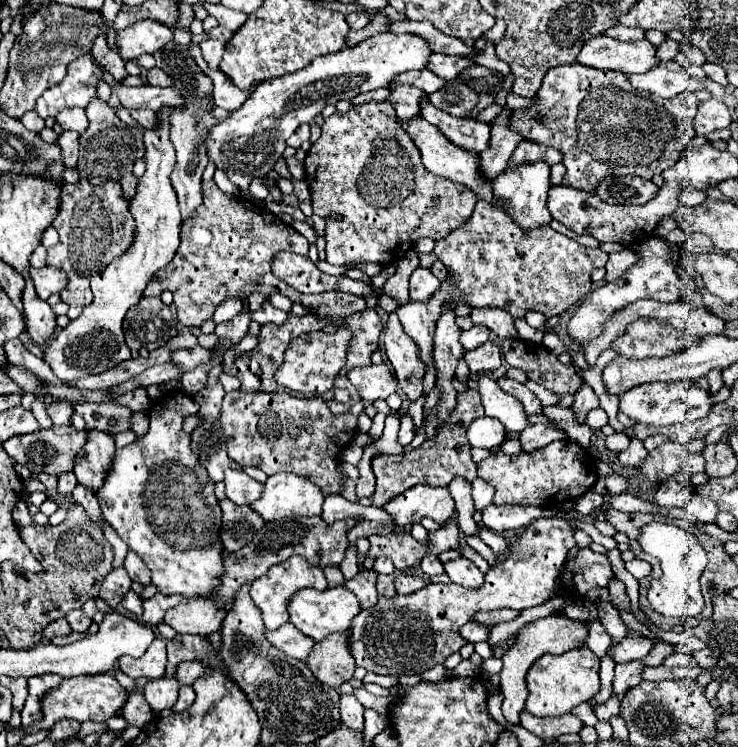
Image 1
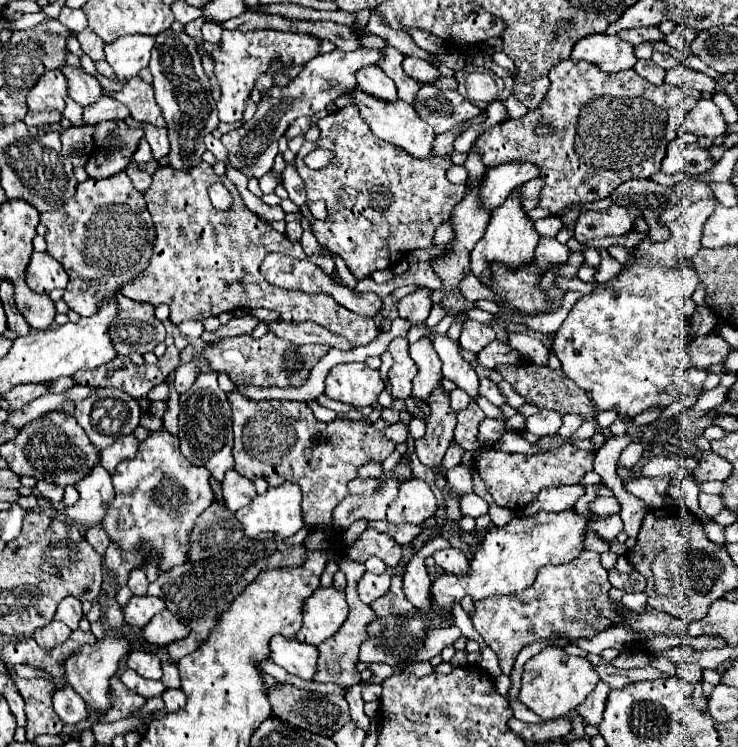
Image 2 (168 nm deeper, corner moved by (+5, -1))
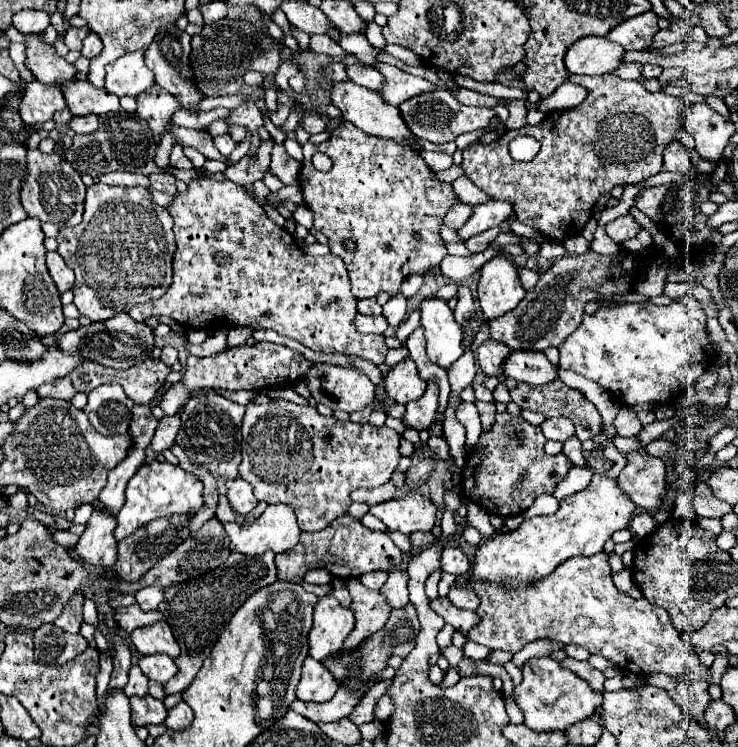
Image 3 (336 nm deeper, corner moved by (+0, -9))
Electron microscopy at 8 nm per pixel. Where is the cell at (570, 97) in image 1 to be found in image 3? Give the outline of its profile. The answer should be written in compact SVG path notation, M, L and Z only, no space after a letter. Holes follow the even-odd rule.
M571 75L573 83L583 85L589 95L583 103L567 111L553 111L539 125L527 125L519 131L505 131L497 141L481 145L473 143L463 149L463 171L465 175L487 195L493 199L509 201L517 219L529 227L533 227L541 237L549 241L563 243L569 237L581 235L585 223L593 217L595 203L601 195L609 193L615 185L631 185L645 181L647 177L661 171L661 155L663 149L675 141L675 133L681 127L681 113L685 109L685 101L681 97L667 95L663 91L649 93L639 81L625 81L615 75ZM517 135L531 135L541 143L541 151L533 161L521 163L509 155L509 141Z

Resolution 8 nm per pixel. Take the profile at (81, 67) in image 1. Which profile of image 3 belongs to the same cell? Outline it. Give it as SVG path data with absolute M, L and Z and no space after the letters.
M33 81L23 93L17 113L21 115L21 121L25 125L35 125L53 119L53 115L63 109L65 99L61 97L61 91L55 85L43 85L39 81Z

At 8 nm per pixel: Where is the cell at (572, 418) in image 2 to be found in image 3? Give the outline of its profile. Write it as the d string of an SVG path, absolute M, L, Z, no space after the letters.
M571 437L569 441L565 441L565 445L563 445L563 453L565 453L565 457L573 463L573 467L583 467L583 465L585 465L585 457L583 457L583 449L581 449L581 441L577 441L575 437Z

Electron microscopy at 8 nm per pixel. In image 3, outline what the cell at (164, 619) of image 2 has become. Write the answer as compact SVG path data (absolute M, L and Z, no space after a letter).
M165 621L147 625L147 627L139 627L131 633L131 641L135 645L135 649L141 655L153 655L153 653L167 653L169 657L177 657L179 655L179 645L173 637L171 627Z

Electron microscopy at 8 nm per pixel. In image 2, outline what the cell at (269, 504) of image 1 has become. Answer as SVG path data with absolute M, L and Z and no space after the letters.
M284 483L258 495L248 507L236 511L236 517L244 525L246 537L256 537L264 531L290 537L300 531L300 527L306 527L300 501L300 487L296 487L296 483Z

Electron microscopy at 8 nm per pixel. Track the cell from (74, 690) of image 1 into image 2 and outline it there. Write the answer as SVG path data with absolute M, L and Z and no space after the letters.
M112 677L110 687L112 687L112 707L98 715L98 721L102 721L102 723L112 723L112 721L124 719L132 711L140 709L146 703L140 695L132 693L130 689L126 689L118 677Z

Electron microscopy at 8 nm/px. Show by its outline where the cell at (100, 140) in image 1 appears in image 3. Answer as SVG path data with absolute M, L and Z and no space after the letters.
M29 33L25 41L25 67L37 81L53 85L75 79L75 67L55 53L55 47L41 41L41 33Z

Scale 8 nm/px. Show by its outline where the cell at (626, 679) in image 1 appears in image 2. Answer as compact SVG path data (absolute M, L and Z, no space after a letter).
M598 681L596 689L592 691L592 695L588 695L588 699L580 707L576 707L578 713L584 717L584 723L594 723L594 725L600 723L602 711L604 711L604 703L606 703L610 691L612 689L604 681Z

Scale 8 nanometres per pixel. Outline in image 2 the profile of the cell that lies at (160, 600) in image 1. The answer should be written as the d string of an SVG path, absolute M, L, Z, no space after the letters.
M132 595L128 605L124 607L124 621L132 627L146 627L150 623L150 619L160 613L164 609L164 601L156 599L156 597L136 597Z

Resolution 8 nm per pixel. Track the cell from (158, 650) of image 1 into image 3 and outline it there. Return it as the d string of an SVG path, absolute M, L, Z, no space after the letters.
M155 653L155 655L141 657L139 667L149 679L153 679L157 683L167 683L177 673L175 661L165 653Z

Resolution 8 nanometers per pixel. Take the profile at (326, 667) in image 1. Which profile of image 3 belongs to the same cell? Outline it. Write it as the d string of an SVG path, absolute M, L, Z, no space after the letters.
M349 579L349 593L353 597L353 611L357 617L355 629L351 631L351 635L345 639L343 649L353 649L357 647L363 639L367 639L371 633L379 631L387 619L393 607L389 607L389 603L385 603L385 597L379 591L371 591L367 587L363 587L357 579Z

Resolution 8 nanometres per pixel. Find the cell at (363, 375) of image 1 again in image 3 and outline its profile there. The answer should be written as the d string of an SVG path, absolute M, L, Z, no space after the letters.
M313 365L303 375L303 383L317 403L323 403L333 411L353 413L375 397L375 385L363 371L353 367Z

